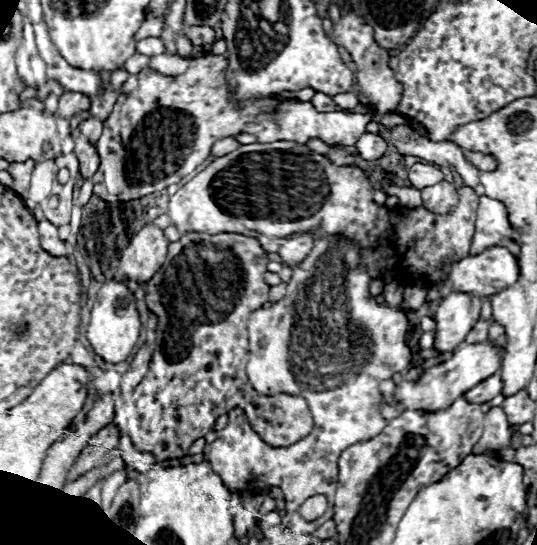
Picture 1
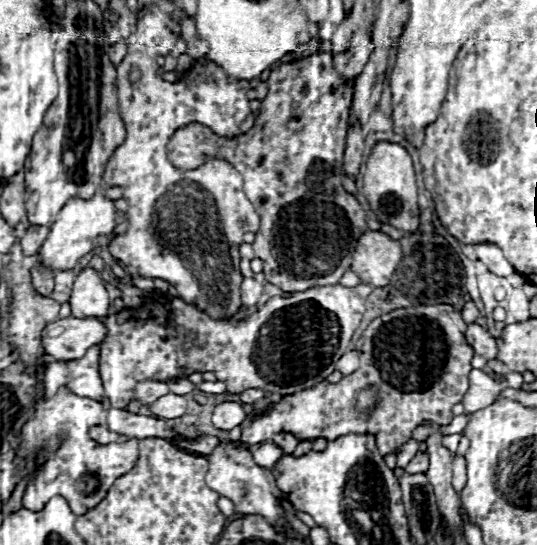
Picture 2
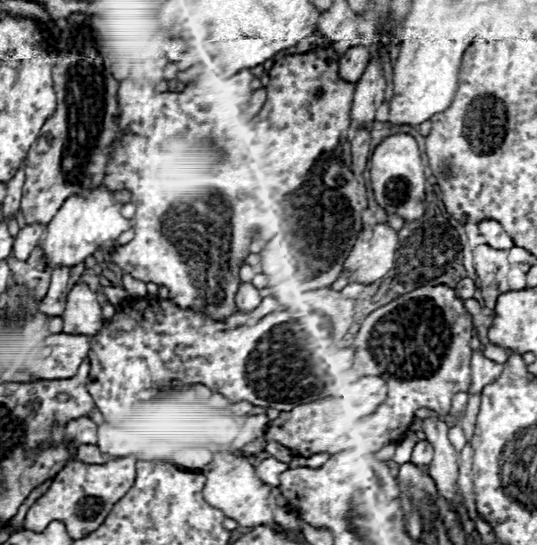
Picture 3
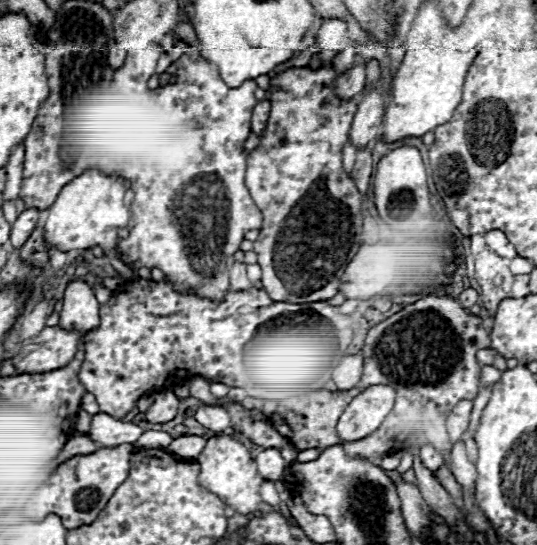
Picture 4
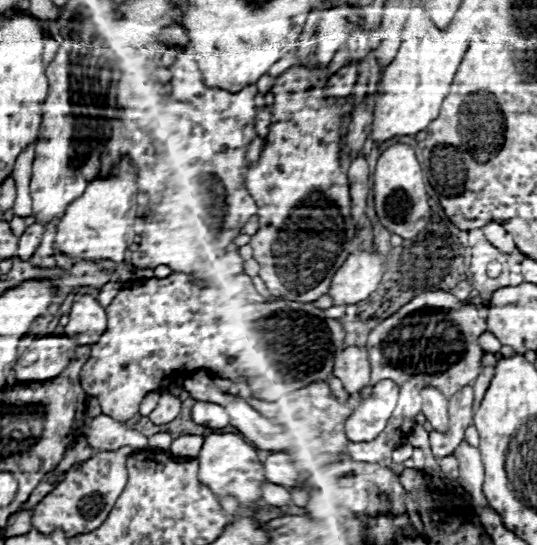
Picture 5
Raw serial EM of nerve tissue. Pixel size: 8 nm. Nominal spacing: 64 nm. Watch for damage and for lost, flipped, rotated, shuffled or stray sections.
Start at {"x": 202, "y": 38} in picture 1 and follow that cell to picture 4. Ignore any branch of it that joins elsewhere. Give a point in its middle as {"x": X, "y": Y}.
{"x": 433, "y": 460}

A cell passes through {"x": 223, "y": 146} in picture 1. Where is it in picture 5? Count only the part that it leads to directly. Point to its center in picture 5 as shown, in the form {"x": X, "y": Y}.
{"x": 352, "y": 367}

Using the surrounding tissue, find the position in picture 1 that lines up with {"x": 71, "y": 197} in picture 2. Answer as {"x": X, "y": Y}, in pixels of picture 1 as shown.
{"x": 426, "y": 421}

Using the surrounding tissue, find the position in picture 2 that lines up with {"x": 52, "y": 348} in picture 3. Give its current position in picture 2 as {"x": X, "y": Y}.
{"x": 60, "y": 331}

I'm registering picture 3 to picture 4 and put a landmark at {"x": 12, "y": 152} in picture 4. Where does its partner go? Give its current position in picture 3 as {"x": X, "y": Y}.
{"x": 16, "y": 162}

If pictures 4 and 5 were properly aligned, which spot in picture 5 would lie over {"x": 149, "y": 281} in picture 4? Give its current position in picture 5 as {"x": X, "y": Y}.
{"x": 154, "y": 284}

